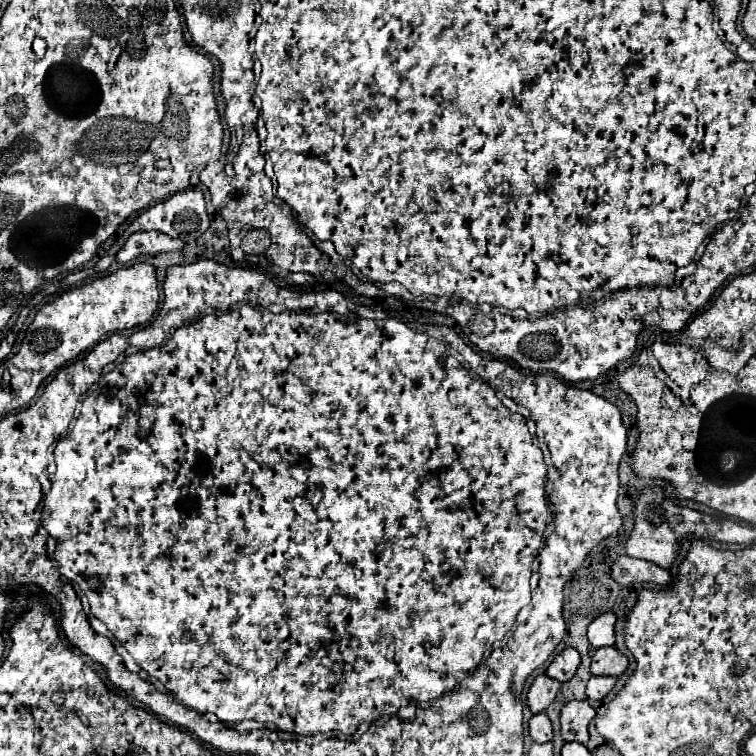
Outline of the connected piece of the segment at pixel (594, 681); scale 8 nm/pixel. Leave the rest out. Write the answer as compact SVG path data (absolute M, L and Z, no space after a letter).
M591 676L587 682L587 698L601 700L615 686L615 678L611 676Z

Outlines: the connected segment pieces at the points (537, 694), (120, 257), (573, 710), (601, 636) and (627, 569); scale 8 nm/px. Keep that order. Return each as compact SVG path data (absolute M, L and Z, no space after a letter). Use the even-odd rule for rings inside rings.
M539 674L527 692L527 704L529 704L531 712L533 714L543 712L555 700L555 694L559 692L559 688L561 688L561 682L553 680L545 674Z
M135 232L127 238L125 246L117 252L117 262L131 262L141 254L159 254L159 252L173 252L181 250L185 244L183 240L175 240L165 236L163 232Z
M571 700L561 708L561 736L565 742L589 740L589 722L595 718L595 708L589 700Z
M605 612L601 616L597 616L587 630L589 642L595 648L603 648L603 646L613 646L615 644L615 634L613 634L613 626L615 626L615 614L613 612Z
M619 556L613 562L611 578L615 582L619 582L621 586L629 586L629 588L639 582L653 582L659 586L665 586L671 582L669 570L665 570L653 562L645 562L645 560L637 560L637 558L629 558L629 556Z

